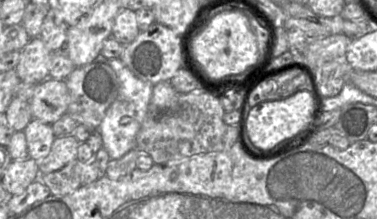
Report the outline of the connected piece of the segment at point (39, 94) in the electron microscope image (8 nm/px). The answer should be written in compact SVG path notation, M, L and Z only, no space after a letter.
M47 78L38 83L30 100L33 118L53 124L67 112L69 94L65 80Z

